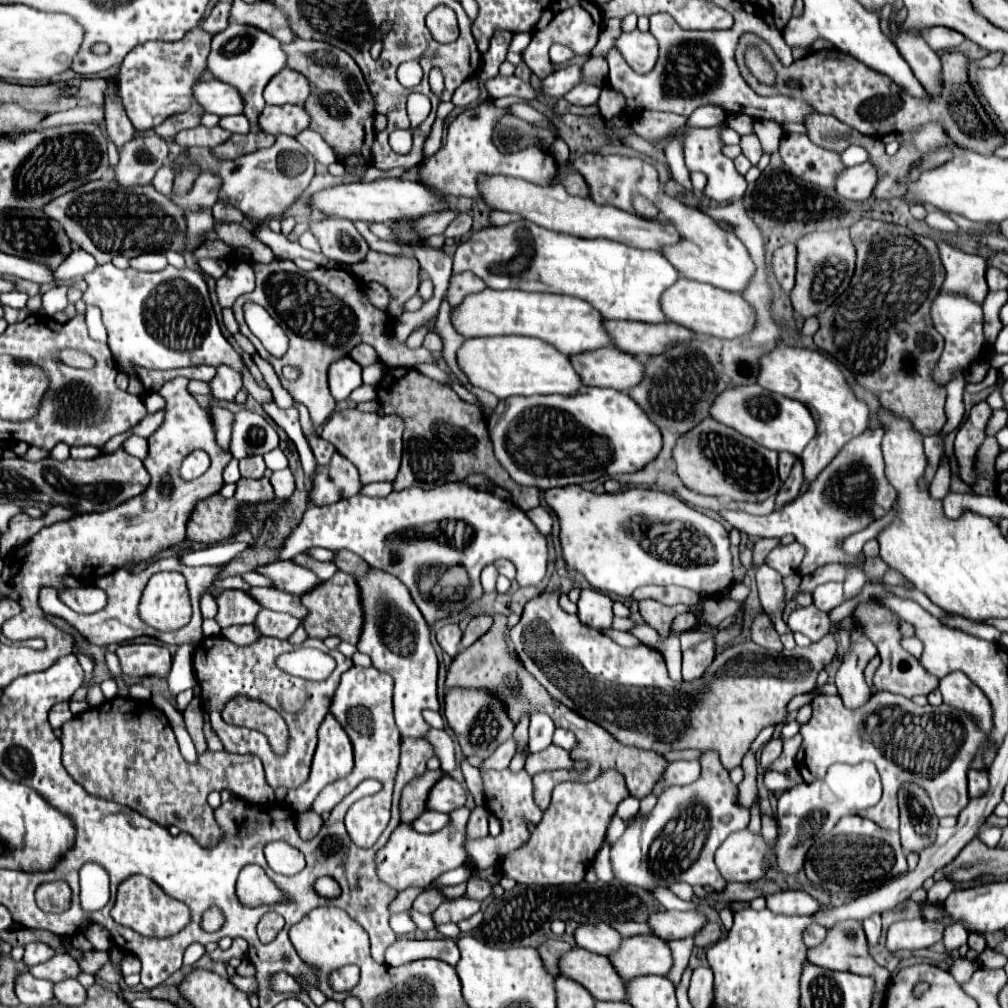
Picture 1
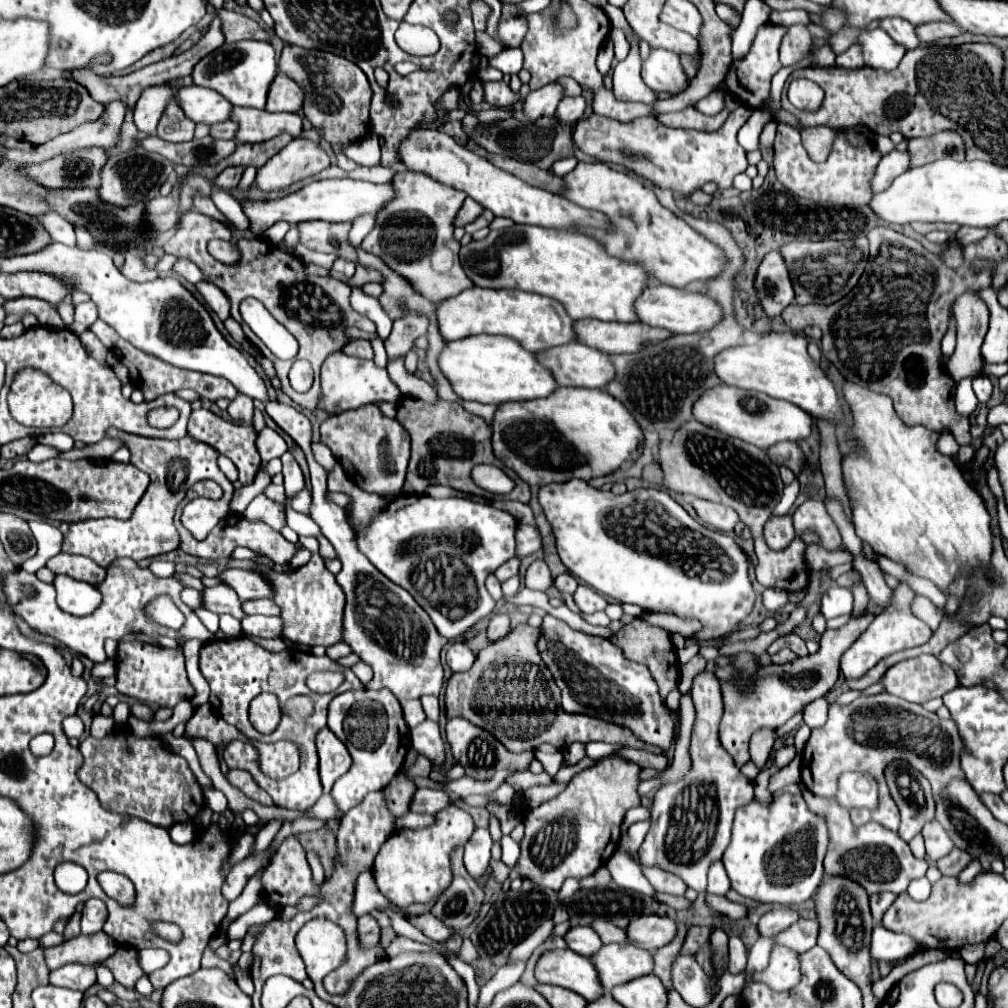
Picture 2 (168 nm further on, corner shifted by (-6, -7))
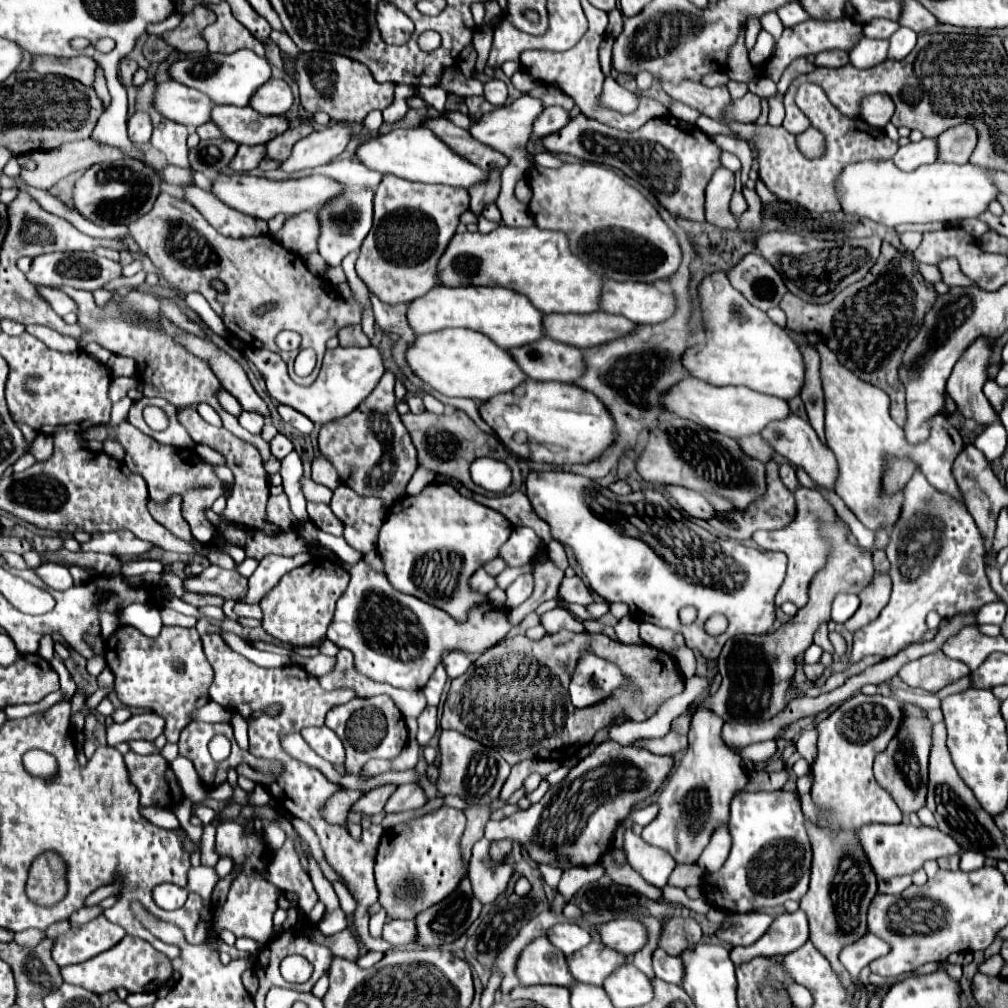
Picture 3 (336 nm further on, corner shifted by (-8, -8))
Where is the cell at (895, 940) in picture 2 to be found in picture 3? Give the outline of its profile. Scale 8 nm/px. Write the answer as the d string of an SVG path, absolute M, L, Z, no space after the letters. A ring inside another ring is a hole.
M867 932L861 940L857 940L857 944L851 944L849 948L845 948L845 952L841 952L841 962L843 966L851 972L851 978L855 986L853 999L858 1002L861 997L861 990L858 984L859 972L869 966L871 960L881 958L885 954L889 954L891 944L885 942L879 936L873 936L871 932Z

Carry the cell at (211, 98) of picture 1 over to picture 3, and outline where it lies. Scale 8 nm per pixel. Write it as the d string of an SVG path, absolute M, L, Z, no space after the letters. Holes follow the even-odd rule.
M169 80L157 86L155 106L161 114L165 114L165 118L181 122L189 128L197 128L211 122L211 110L215 104L207 94Z

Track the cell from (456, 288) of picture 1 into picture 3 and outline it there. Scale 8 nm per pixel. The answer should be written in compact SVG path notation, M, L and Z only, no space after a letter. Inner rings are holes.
M385 174L375 190L375 218L357 258L357 274L387 304L413 302L439 286L437 264L455 234L459 216L469 208L465 188L409 182Z

